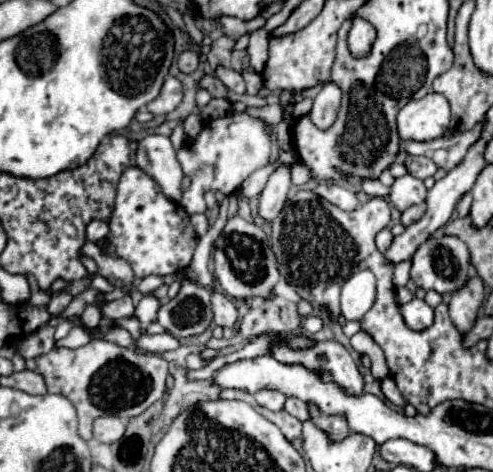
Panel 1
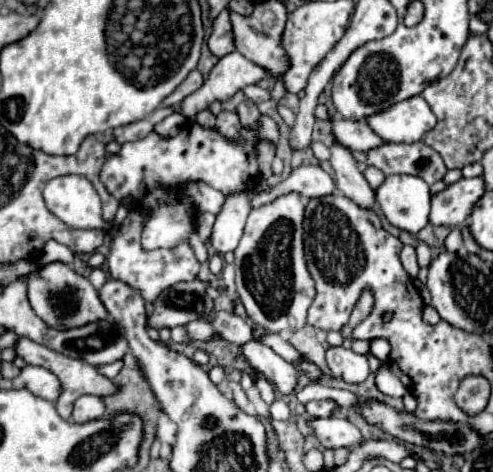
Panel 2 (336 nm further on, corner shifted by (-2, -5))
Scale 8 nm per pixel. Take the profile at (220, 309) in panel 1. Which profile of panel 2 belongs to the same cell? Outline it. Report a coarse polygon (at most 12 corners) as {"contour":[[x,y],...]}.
{"contour":[[257,340],[241,346],[253,370],[281,394],[297,386],[295,366]]}

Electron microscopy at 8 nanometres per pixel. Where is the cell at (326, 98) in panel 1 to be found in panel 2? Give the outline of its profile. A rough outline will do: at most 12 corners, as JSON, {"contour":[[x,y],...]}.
{"contour":[[329,146],[337,190],[359,204],[373,206],[375,192],[357,168],[349,148]]}

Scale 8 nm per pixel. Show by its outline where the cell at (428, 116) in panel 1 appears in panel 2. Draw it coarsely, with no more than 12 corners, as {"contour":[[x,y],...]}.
{"contour":[[423,96],[369,116],[385,142],[419,142],[437,124]]}

